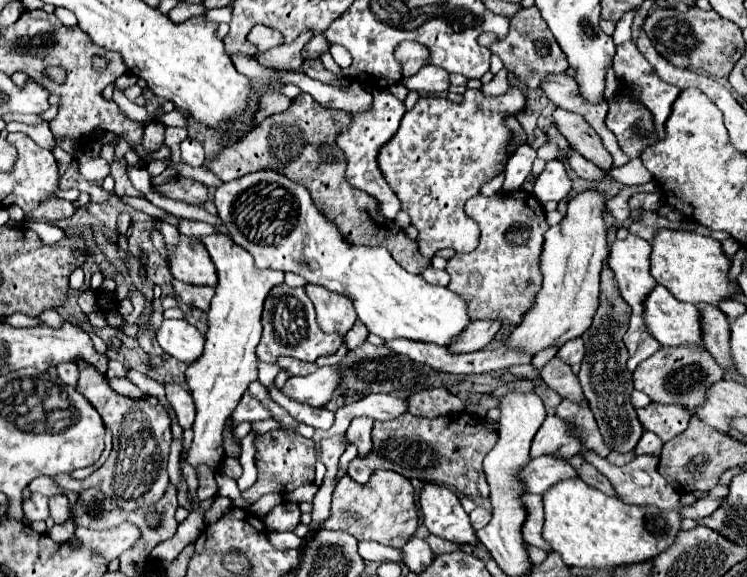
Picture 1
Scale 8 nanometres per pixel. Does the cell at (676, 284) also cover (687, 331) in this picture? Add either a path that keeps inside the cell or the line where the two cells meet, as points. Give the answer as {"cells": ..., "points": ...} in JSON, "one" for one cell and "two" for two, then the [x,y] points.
{"cells":"two","points":[[656,284],[665,286],[681,302],[696,305]]}

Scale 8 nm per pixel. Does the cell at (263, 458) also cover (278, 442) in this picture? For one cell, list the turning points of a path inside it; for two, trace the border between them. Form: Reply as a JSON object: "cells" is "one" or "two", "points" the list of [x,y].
{"cells":"one","points":[[274,452]]}

